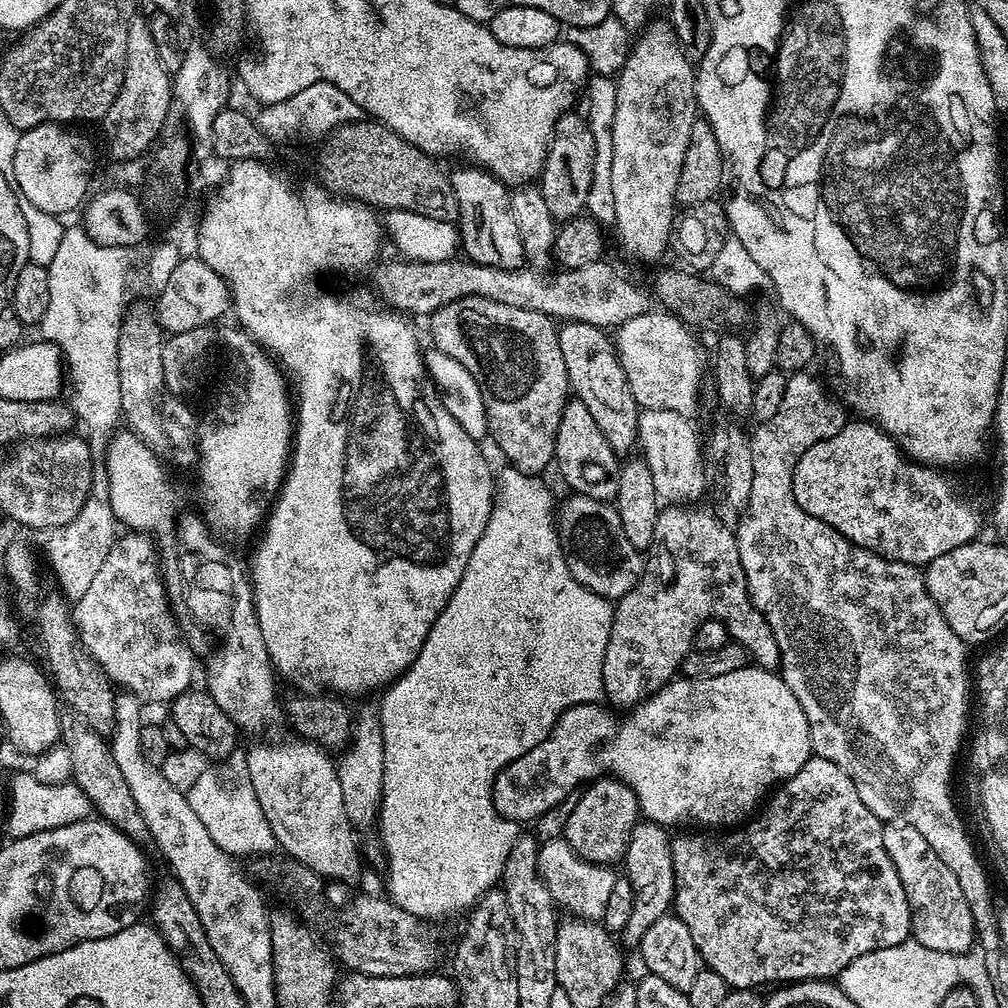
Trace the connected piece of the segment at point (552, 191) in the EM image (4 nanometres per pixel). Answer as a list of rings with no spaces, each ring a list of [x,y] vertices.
[[[569,110],[558,118],[552,142],[548,145],[548,157],[544,160],[544,169],[538,177],[542,198],[546,198],[546,207],[557,222],[573,220],[587,209],[590,186],[594,182],[596,165],[594,134],[587,119],[583,115],[575,116],[574,113],[575,111]]]

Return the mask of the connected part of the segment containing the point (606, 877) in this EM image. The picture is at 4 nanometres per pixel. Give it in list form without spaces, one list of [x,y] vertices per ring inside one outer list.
[[[563,838],[546,841],[538,850],[538,871],[550,898],[557,909],[564,908],[569,917],[593,922],[603,921],[606,914],[606,901],[610,898],[610,890],[614,890],[617,873],[603,864],[586,862],[570,847]]]

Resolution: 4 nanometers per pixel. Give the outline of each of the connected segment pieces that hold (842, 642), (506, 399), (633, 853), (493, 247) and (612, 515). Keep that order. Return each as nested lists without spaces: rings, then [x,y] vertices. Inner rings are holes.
[[[796,371],[788,376],[786,394],[782,406],[774,418],[763,421],[756,433],[751,433],[750,447],[752,450],[752,461],[754,462],[754,486],[750,488],[750,498],[746,505],[748,513],[740,525],[735,525],[736,545],[742,562],[742,570],[746,574],[748,583],[748,594],[752,597],[754,606],[761,612],[763,618],[769,623],[774,638],[778,642],[780,651],[779,675],[790,686],[790,694],[798,698],[798,706],[802,706],[802,714],[808,719],[808,729],[812,739],[812,750],[817,756],[824,760],[834,762],[846,775],[852,778],[854,786],[858,790],[858,798],[866,802],[866,806],[882,822],[895,822],[897,824],[909,824],[930,842],[934,854],[954,870],[954,878],[958,878],[958,886],[962,886],[962,894],[966,894],[966,902],[970,902],[970,910],[974,922],[980,921],[980,875],[986,871],[985,865],[980,864],[976,857],[976,848],[964,829],[964,820],[952,801],[952,767],[956,764],[956,755],[960,752],[960,743],[964,740],[964,723],[968,720],[968,652],[964,641],[950,630],[942,610],[930,598],[928,587],[924,581],[923,571],[914,564],[899,564],[897,560],[886,560],[883,556],[876,556],[867,552],[865,548],[859,548],[856,544],[838,534],[826,522],[806,514],[802,506],[794,498],[794,470],[796,463],[812,446],[828,438],[834,438],[840,430],[848,423],[845,407],[832,401],[826,394],[823,386],[812,376],[810,372]]]
[[[467,296],[461,300],[450,302],[446,306],[442,306],[438,311],[433,312],[430,317],[430,323],[432,323],[431,343],[435,348],[442,350],[442,354],[450,354],[450,358],[455,358],[457,362],[462,362],[462,366],[466,366],[466,370],[470,370],[470,374],[474,374],[474,382],[478,382],[478,386],[480,387],[482,402],[484,403],[484,413],[488,419],[488,436],[490,440],[493,440],[500,447],[501,454],[508,459],[505,461],[511,467],[517,468],[519,472],[529,474],[543,473],[543,468],[547,464],[551,465],[556,459],[555,436],[558,434],[558,426],[562,422],[562,410],[566,407],[570,399],[566,361],[562,359],[562,346],[558,346],[560,333],[552,317],[541,312],[518,310],[518,306],[502,306],[502,302],[494,302],[481,296]]]
[[[641,819],[630,834],[630,842],[626,846],[622,861],[622,872],[628,877],[630,886],[634,886],[634,906],[630,909],[630,919],[627,920],[626,926],[618,933],[618,940],[625,949],[636,950],[639,949],[646,930],[649,930],[658,918],[669,915],[676,899],[669,829],[653,820]]]
[[[464,167],[468,168],[451,169],[450,172],[454,198],[458,202],[459,247],[463,255],[474,264],[502,270],[525,267],[522,238],[518,238],[518,226],[514,226],[514,214],[510,210],[509,185],[483,168]]]
[[[577,494],[569,496],[558,516],[560,545],[566,566],[570,566],[570,574],[574,574],[586,590],[613,602],[620,600],[644,575],[645,557],[641,549],[630,546],[626,539],[615,503]]]

